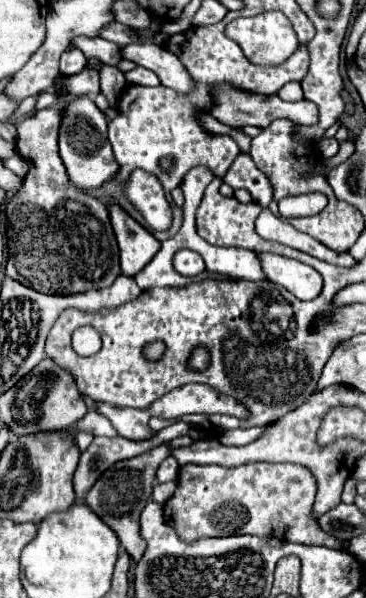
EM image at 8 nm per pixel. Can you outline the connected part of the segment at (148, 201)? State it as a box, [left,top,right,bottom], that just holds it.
[127,170,171,230]

